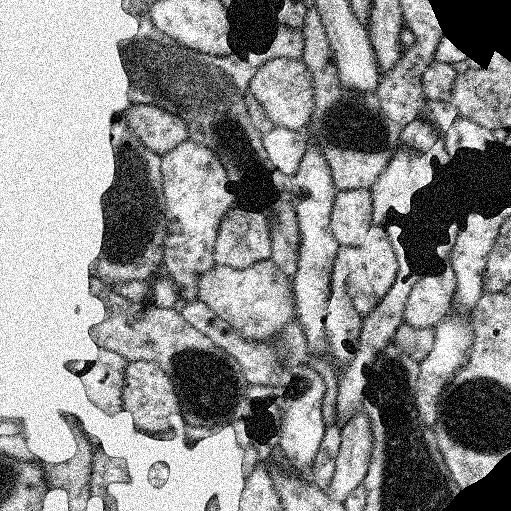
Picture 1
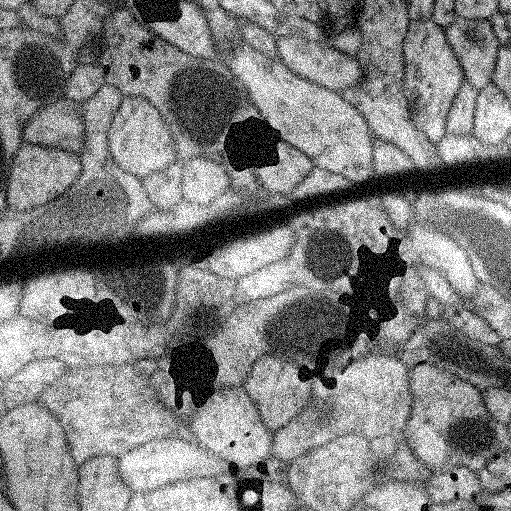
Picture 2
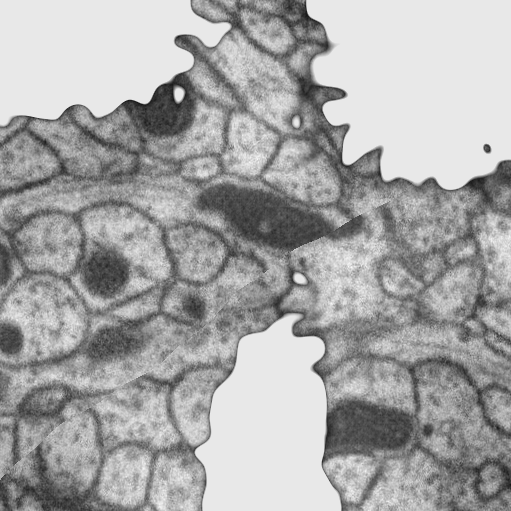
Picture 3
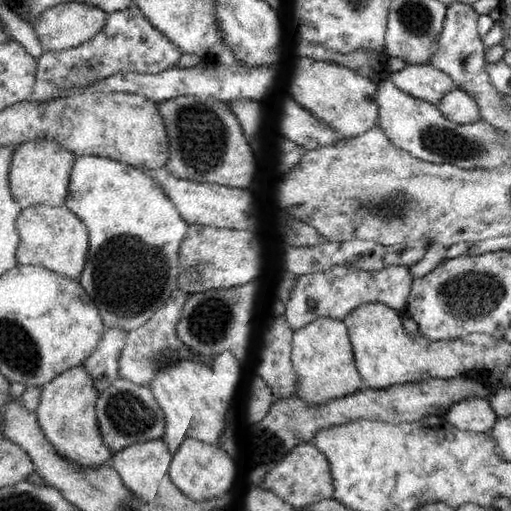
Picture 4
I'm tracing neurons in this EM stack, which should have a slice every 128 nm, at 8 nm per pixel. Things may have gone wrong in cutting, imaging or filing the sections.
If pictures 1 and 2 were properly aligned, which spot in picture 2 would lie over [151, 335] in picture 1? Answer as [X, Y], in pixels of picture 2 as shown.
[239, 340]

